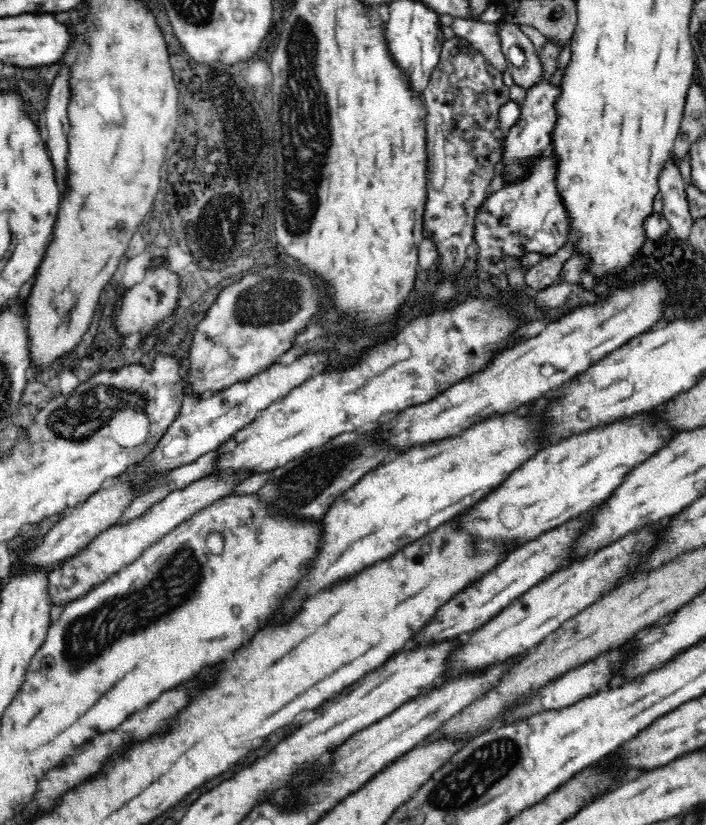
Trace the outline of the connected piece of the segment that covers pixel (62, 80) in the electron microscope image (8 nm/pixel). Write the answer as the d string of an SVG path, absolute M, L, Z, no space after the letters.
M65 64L49 88L49 97L44 110L46 127L43 128L55 173L65 182L65 188L69 177L67 156L70 123L67 110L70 102L70 83L68 83L68 74L70 74L70 67Z

